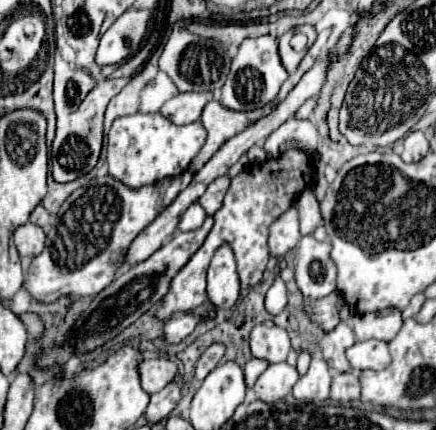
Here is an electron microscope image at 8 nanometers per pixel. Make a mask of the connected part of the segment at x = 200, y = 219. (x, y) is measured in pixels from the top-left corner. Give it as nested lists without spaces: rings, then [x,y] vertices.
[[[196,202],[196,204],[192,204],[192,206],[184,212],[184,216],[180,218],[178,230],[188,232],[188,230],[194,230],[194,228],[200,228],[200,226],[204,224],[204,220],[206,220],[206,212],[204,212],[204,208]]]

